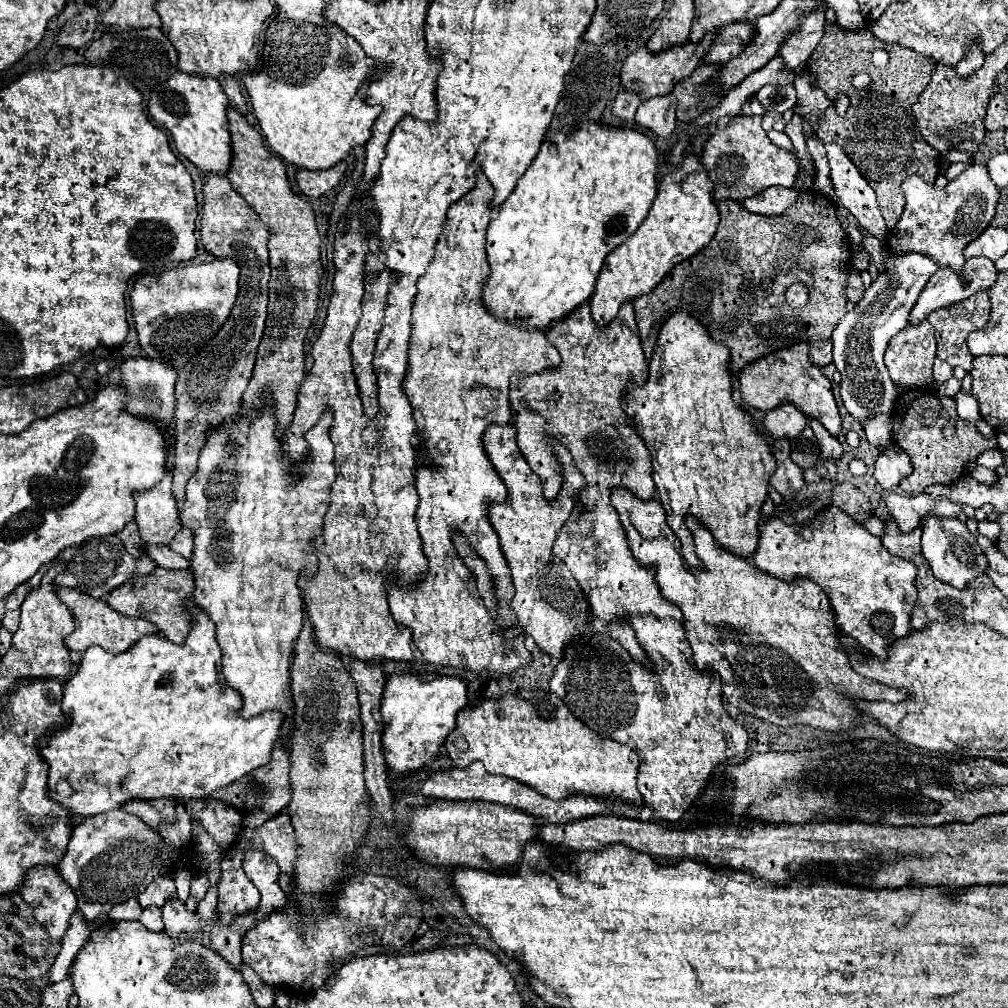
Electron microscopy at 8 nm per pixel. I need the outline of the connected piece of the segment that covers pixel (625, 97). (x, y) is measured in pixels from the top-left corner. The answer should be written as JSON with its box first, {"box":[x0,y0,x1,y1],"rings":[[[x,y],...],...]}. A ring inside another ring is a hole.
{"box":[613,90,643,124],"rings":[[[619,90],[615,102],[613,102],[613,114],[617,118],[621,118],[623,122],[631,124],[635,118],[635,110],[637,106],[643,102],[643,98],[631,90]]]}

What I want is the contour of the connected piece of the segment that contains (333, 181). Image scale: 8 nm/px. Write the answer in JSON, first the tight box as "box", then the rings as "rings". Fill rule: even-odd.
{"box":[295,162,347,200],"rings":[[[339,162],[337,166],[331,166],[329,170],[299,170],[295,180],[301,194],[315,200],[339,184],[345,168],[347,168],[345,162]]]}

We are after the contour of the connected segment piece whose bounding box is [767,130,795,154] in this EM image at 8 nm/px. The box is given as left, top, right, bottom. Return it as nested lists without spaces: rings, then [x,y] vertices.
[[[769,130],[767,132],[767,136],[771,138],[771,142],[775,142],[779,148],[785,148],[785,150],[791,150],[793,154],[795,154],[795,150],[793,150],[793,146],[791,146],[791,142],[789,142],[789,136],[785,134],[785,132],[777,132],[777,130]]]

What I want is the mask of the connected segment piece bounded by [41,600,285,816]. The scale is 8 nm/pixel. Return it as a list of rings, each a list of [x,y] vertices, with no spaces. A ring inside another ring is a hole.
[[[193,600],[185,602],[185,614],[191,618],[191,630],[183,644],[151,634],[117,656],[91,646],[77,674],[67,682],[61,710],[71,722],[55,730],[45,740],[45,746],[41,744],[41,754],[51,766],[49,796],[67,806],[71,814],[93,816],[113,810],[129,798],[209,798],[217,788],[269,762],[273,746],[281,736],[285,714],[269,710],[249,720],[241,718],[241,696],[225,694],[219,682],[221,650],[215,640],[213,622]]]

